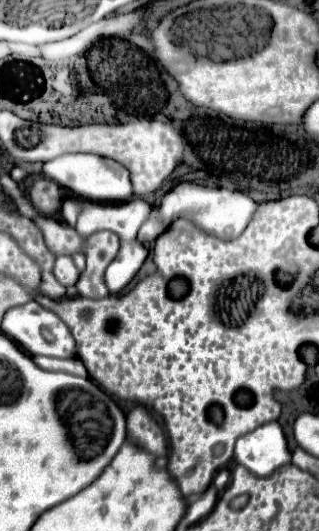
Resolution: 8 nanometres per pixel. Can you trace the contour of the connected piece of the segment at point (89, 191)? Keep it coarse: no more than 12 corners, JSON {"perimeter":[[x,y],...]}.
{"perimeter":[[84,153],[44,163],[42,173],[72,195],[124,203],[128,169]]}

